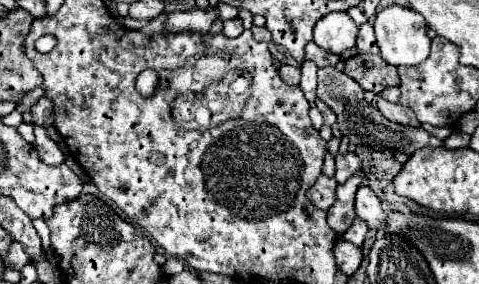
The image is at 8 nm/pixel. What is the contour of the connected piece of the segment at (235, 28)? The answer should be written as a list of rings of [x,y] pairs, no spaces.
[[[234,18],[234,20],[224,22],[224,30],[222,30],[222,34],[224,34],[226,38],[236,38],[236,36],[240,36],[242,32],[244,32],[244,28],[242,28],[240,18]]]

